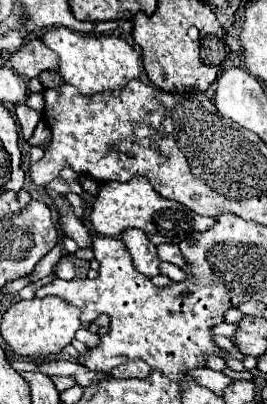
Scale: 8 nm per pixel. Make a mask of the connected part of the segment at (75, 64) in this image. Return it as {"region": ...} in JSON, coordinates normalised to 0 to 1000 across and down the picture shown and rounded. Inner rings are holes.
{"region":[[[195,69],[157,89],[157,104],[202,124],[225,144],[225,183],[232,193],[285,213],[307,233],[360,233],[390,223],[434,223],[524,188],[532,149],[502,129],[502,119],[434,89],[352,89],[352,84],[292,84],[255,69]]]}

